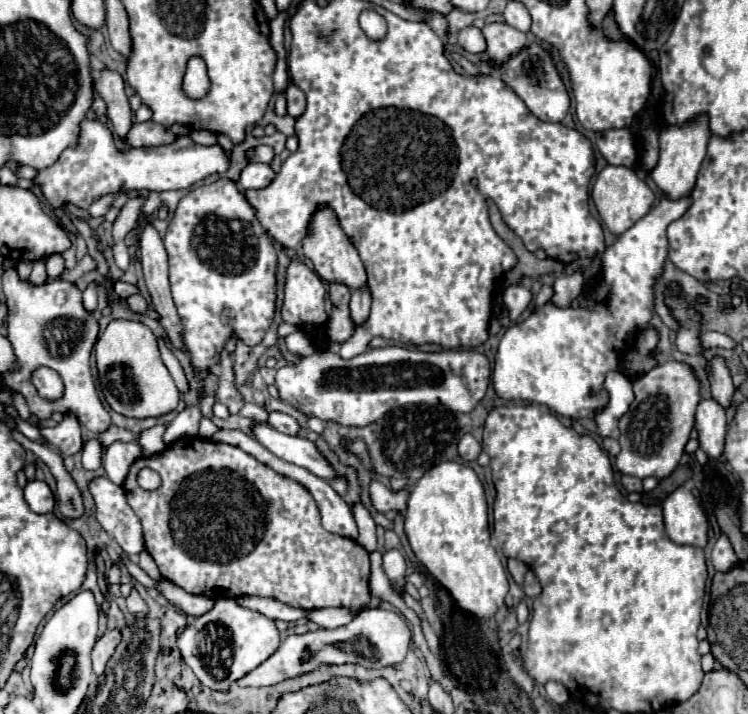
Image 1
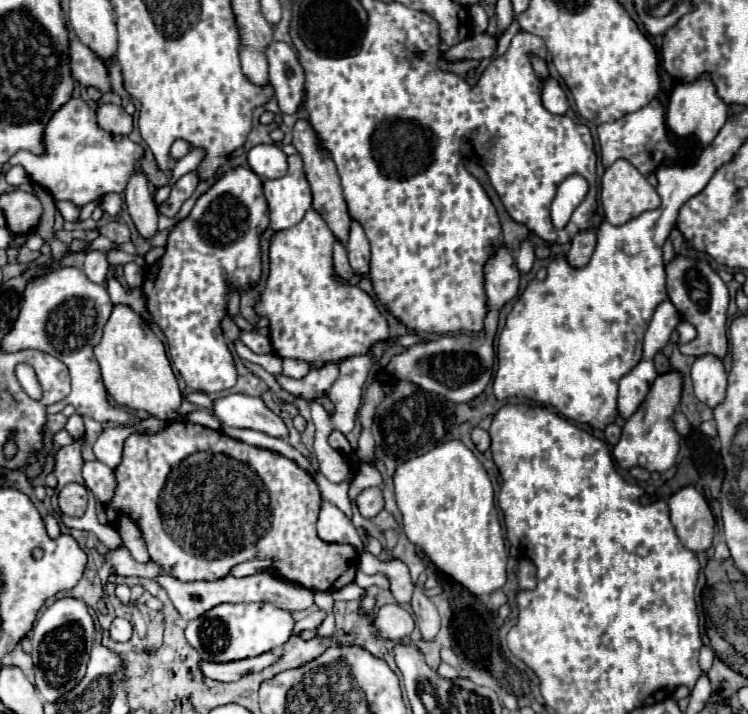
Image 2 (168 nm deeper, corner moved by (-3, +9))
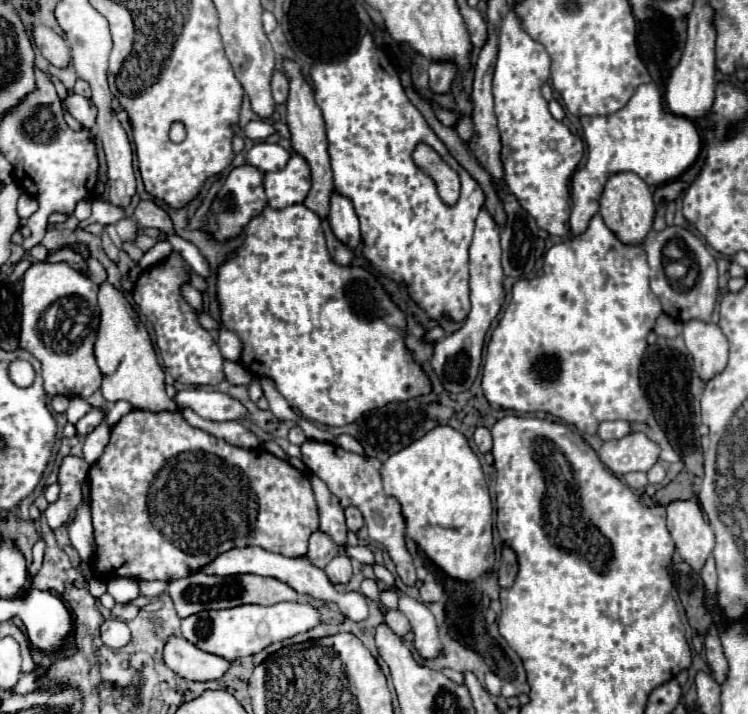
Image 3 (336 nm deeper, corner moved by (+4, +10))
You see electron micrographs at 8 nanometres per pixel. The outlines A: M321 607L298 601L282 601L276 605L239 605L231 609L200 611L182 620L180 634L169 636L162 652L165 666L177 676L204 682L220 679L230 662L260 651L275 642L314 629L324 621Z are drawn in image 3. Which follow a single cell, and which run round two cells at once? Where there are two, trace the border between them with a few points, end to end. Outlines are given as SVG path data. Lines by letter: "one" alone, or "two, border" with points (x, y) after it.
A: two, border (179, 635), (182, 635), (202, 650), (230, 661)

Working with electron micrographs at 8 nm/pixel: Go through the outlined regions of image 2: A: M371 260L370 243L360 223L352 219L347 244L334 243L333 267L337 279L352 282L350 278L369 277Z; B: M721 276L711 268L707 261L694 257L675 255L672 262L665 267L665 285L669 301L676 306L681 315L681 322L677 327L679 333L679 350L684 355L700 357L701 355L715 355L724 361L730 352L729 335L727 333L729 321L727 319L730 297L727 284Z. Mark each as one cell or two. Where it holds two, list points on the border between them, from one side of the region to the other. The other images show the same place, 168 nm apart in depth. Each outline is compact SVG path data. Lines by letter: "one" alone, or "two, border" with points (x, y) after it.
A: two, border (345, 244), (349, 266), (356, 277)
B: two, border (682, 320), (689, 321), (695, 327), (696, 335), (687, 343), (679, 345)

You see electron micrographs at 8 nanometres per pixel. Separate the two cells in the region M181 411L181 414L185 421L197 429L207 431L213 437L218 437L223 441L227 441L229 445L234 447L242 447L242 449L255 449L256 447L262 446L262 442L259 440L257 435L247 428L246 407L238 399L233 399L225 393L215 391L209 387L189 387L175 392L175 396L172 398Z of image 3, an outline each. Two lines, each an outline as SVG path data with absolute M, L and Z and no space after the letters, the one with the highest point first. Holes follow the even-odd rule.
M189 387L175 392L172 398L181 409L192 409L199 417L210 421L246 420L246 407L238 399L209 387Z
M186 408L180 411L185 421L191 427L207 431L213 437L227 441L229 445L242 447L242 449L255 449L262 446L262 442L257 435L247 428L247 423L243 420L210 421L199 417L192 409Z

